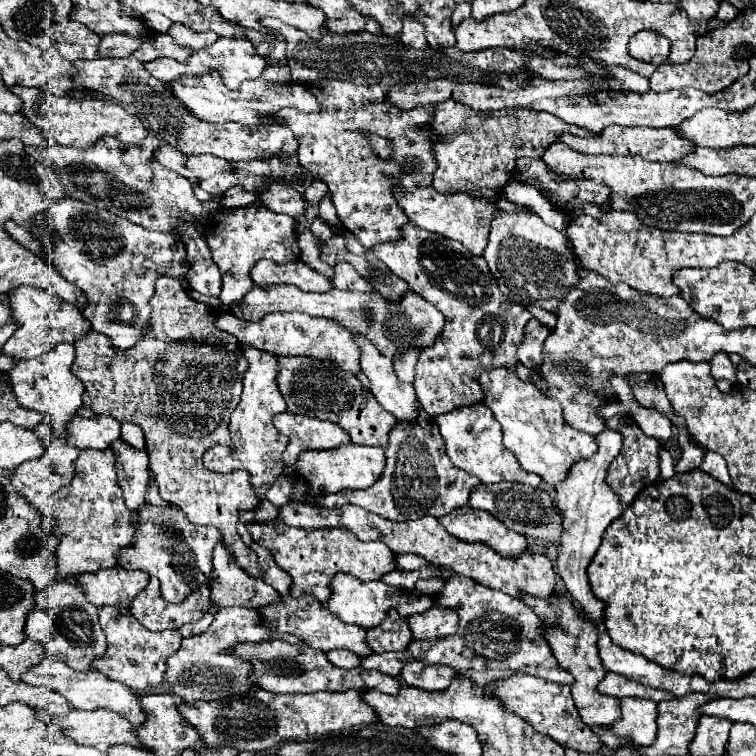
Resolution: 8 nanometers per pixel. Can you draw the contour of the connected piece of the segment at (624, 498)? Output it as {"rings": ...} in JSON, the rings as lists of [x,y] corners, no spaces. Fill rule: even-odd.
{"rings":[[[616,414],[614,418],[608,418],[608,428],[612,430],[620,430],[622,434],[622,450],[616,456],[616,460],[612,460],[612,464],[608,466],[608,474],[606,474],[606,482],[608,486],[614,490],[614,494],[618,496],[618,500],[622,504],[632,504],[632,500],[638,496],[638,492],[656,482],[660,478],[660,468],[658,468],[658,448],[660,444],[646,436],[636,424],[620,424],[620,414]]]}

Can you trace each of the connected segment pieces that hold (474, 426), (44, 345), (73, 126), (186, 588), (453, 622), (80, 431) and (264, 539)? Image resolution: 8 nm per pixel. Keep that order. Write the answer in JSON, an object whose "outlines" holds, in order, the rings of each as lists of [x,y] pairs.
{"outlines":[[[[480,402],[474,406],[464,406],[458,410],[452,410],[448,414],[440,414],[434,418],[434,424],[438,426],[444,442],[446,442],[446,454],[450,456],[452,464],[476,478],[484,484],[494,484],[494,482],[520,482],[528,484],[532,488],[540,486],[540,478],[536,474],[524,472],[516,458],[510,454],[510,450],[504,448],[502,444],[502,426],[496,422],[492,410]]],[[[20,286],[8,294],[10,306],[12,306],[12,316],[20,326],[14,335],[4,344],[4,354],[26,360],[26,358],[38,358],[46,352],[50,352],[56,344],[68,342],[72,344],[78,338],[84,338],[92,330],[90,322],[82,316],[82,312],[76,310],[76,306],[54,298],[46,290],[30,288],[30,286]]],[[[12,86],[12,90],[22,100],[22,114],[36,124],[46,138],[54,140],[60,146],[72,146],[72,148],[92,148],[98,138],[102,136],[116,136],[124,144],[142,144],[142,140],[148,136],[148,130],[144,128],[142,120],[128,112],[124,106],[108,102],[108,100],[94,100],[94,98],[64,98],[48,94],[48,90],[42,88],[22,88]]],[[[144,504],[138,508],[140,528],[136,532],[134,546],[120,550],[118,562],[126,570],[142,570],[160,580],[162,598],[176,604],[184,602],[192,590],[198,590],[200,584],[206,584],[212,578],[212,550],[218,542],[220,532],[214,526],[196,526],[192,524],[182,510],[176,506],[158,508]]],[[[434,602],[430,610],[410,616],[408,626],[410,626],[414,640],[446,638],[450,634],[456,634],[458,620],[460,618],[458,618],[456,610],[446,608],[446,606],[438,606],[438,602]]],[[[96,416],[96,418],[74,418],[68,426],[70,438],[68,444],[78,450],[104,450],[116,438],[120,438],[120,422],[112,416]]],[[[248,522],[248,530],[260,546],[268,548],[276,564],[292,576],[292,596],[314,596],[320,602],[330,598],[330,582],[338,572],[346,572],[362,582],[380,580],[388,570],[398,570],[396,554],[382,542],[362,542],[352,532],[342,528],[330,530],[304,530],[278,522]]]]}

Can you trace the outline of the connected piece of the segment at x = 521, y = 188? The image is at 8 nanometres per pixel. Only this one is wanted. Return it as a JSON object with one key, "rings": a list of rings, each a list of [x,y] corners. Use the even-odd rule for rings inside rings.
{"rings":[[[510,180],[504,186],[504,198],[508,198],[514,204],[520,206],[528,206],[532,212],[536,212],[546,224],[550,224],[556,230],[566,230],[568,226],[568,218],[566,214],[560,214],[560,210],[556,210],[532,184],[526,182],[518,182],[518,180]]]}

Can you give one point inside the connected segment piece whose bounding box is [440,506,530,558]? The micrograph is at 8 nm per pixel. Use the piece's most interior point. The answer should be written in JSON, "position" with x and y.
{"position":[468,525]}

